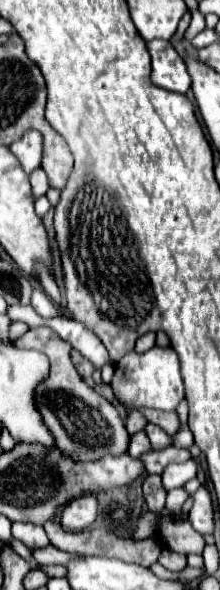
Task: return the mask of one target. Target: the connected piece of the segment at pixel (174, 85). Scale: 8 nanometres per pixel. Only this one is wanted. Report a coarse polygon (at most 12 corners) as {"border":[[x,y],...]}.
{"border":[[153,40],[147,48],[151,80],[185,94],[191,76],[171,42]]}

